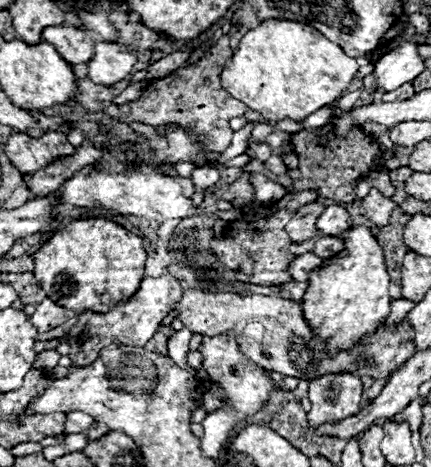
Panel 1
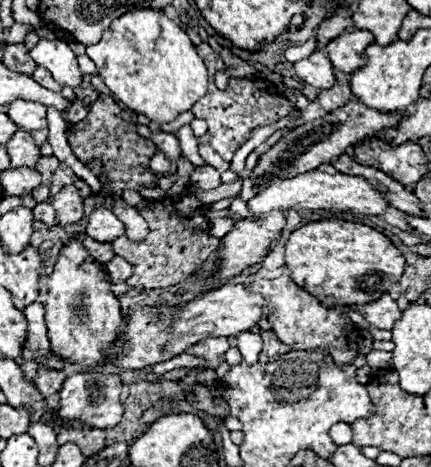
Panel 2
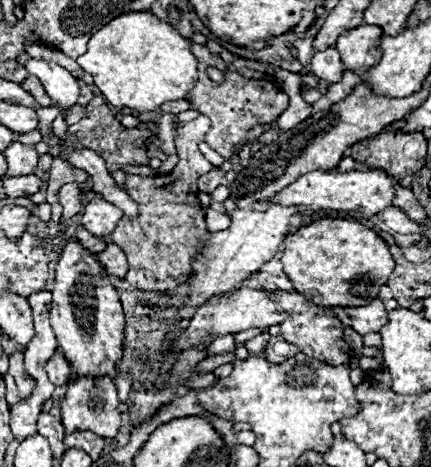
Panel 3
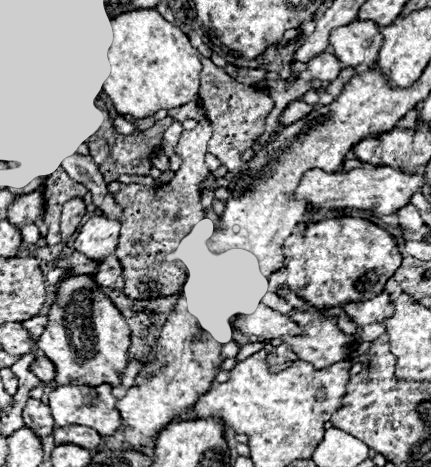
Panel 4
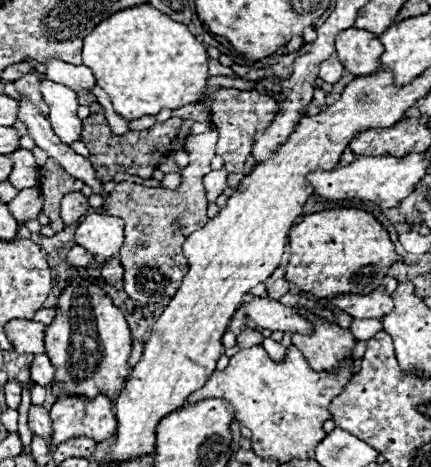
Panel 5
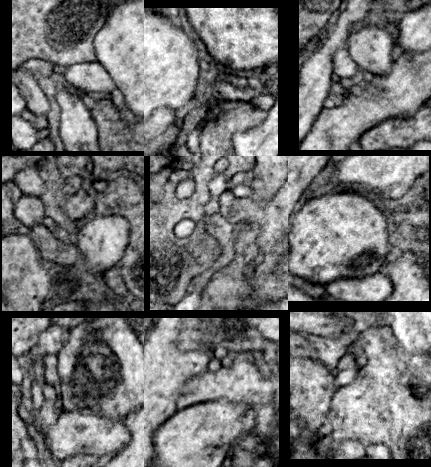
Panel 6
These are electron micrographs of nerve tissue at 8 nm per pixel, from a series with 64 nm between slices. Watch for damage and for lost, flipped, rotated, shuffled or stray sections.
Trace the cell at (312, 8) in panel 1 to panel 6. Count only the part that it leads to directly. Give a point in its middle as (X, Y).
(58, 4)

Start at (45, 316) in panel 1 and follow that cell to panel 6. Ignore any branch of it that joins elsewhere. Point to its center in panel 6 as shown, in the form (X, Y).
(372, 291)

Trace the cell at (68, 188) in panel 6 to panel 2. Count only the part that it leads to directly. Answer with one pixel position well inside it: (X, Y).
(63, 177)

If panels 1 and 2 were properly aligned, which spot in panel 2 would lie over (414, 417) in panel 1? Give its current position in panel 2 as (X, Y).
(4, 418)

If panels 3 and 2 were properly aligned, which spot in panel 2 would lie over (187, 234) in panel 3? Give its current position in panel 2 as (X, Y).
(192, 242)

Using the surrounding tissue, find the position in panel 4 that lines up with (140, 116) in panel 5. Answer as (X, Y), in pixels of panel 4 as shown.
(140, 115)

